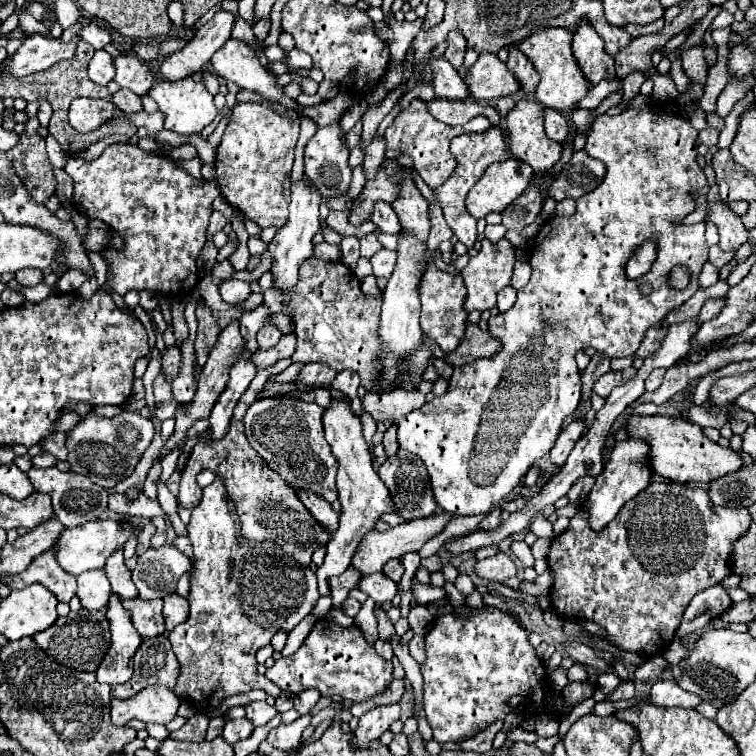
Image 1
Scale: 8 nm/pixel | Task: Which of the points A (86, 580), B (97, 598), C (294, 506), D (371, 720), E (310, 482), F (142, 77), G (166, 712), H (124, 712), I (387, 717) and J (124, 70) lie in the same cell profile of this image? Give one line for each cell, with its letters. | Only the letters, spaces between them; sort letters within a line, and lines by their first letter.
A B
C
D I
E
F J
G H

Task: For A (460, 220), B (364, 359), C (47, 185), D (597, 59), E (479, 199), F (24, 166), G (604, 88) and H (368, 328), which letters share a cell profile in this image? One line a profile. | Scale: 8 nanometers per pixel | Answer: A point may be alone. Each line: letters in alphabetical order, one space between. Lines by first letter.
A
B H
C F
D
E
G

